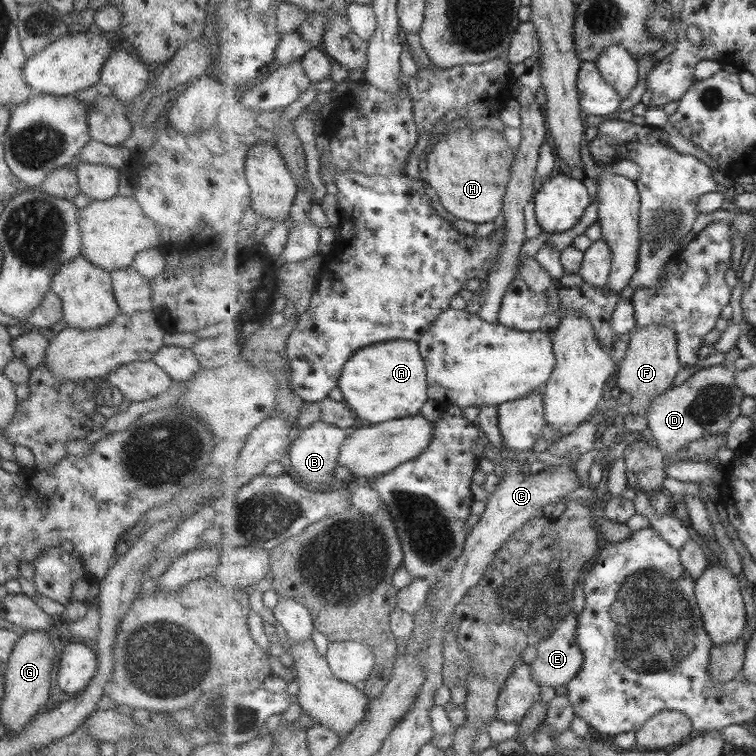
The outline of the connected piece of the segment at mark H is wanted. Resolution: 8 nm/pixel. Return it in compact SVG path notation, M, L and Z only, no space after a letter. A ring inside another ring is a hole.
M457 128L445 134L430 153L425 180L454 217L477 225L493 222L503 212L516 154L503 133L493 129Z

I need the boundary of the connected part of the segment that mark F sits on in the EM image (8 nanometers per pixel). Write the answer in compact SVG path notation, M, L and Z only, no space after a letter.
M660 324L635 330L631 334L626 356L620 365L618 387L631 396L630 412L634 416L640 415L647 418L647 407L653 403L653 400L673 388L671 384L675 376L684 367L680 360L675 330L670 326L660 326Z

